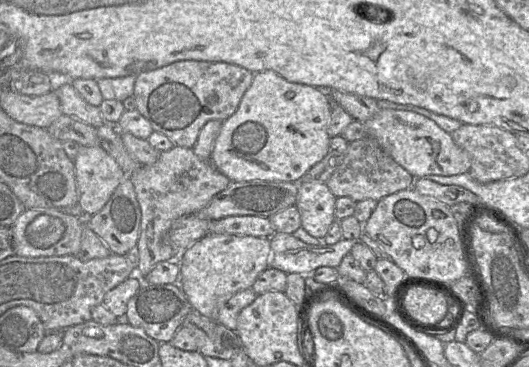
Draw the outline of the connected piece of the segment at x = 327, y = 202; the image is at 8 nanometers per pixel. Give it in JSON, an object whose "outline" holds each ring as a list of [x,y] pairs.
{"outline":[[[301,181],[296,206],[301,215],[302,227],[312,236],[323,239],[335,216],[337,197],[324,182]]]}

